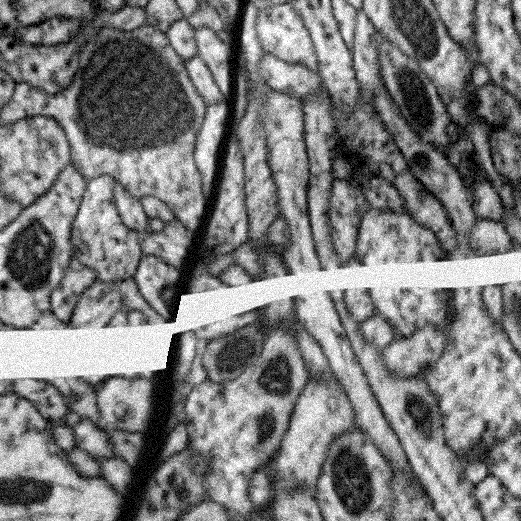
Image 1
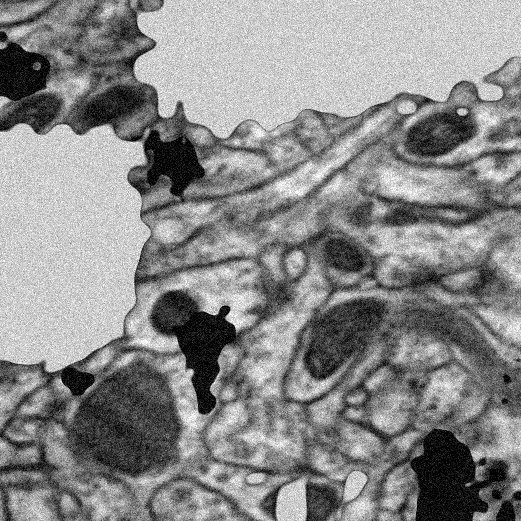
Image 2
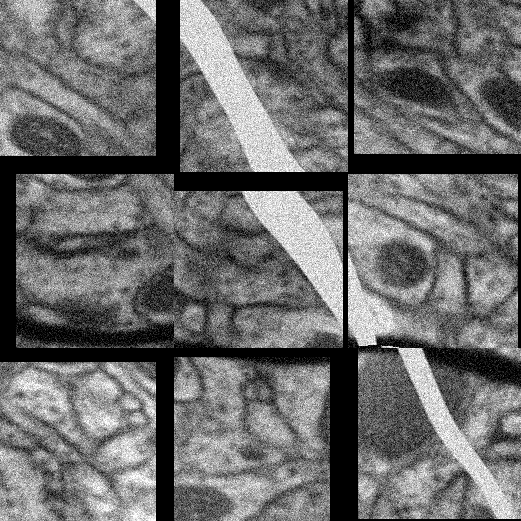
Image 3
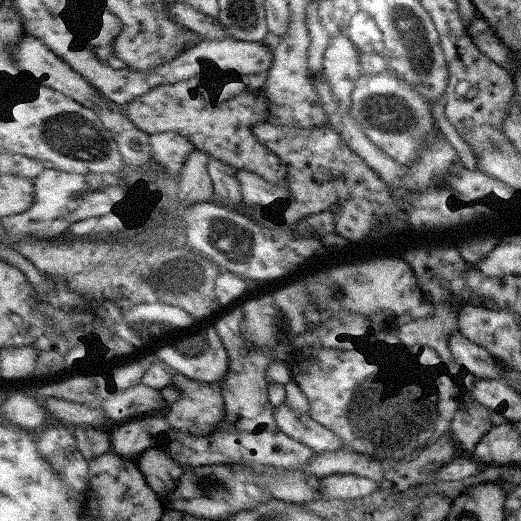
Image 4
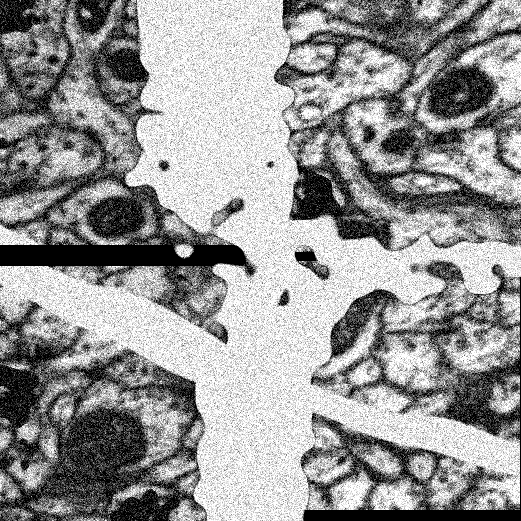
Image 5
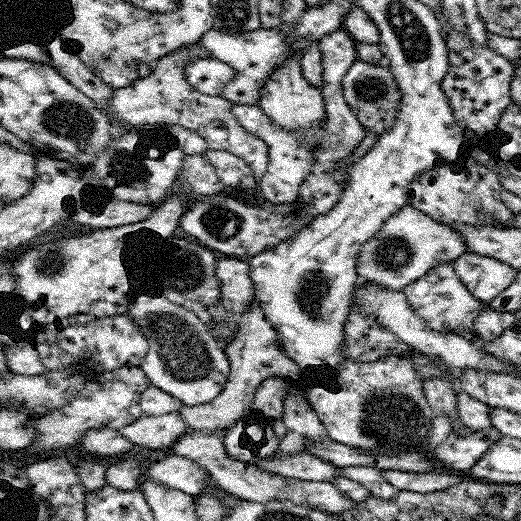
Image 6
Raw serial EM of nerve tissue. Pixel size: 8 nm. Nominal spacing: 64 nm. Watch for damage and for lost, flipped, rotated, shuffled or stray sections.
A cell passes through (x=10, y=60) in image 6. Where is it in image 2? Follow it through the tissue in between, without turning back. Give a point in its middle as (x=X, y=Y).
(x=458, y=125)

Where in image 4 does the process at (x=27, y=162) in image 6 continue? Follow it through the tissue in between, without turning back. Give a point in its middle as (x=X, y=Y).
(x=13, y=194)

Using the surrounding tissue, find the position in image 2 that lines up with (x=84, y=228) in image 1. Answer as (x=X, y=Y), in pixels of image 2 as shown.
(x=263, y=457)

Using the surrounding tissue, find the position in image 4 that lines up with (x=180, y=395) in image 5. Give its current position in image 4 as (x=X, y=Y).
(x=314, y=359)

